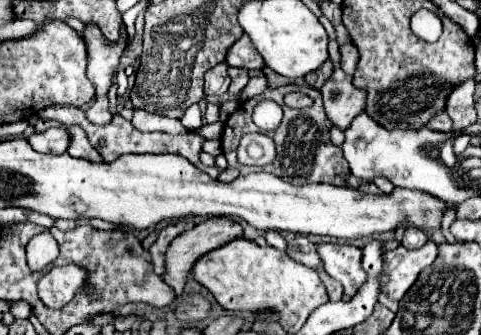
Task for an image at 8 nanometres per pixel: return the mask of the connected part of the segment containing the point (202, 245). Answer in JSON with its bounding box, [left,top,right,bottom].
[163,216,243,298]

